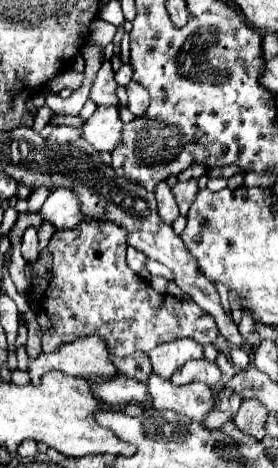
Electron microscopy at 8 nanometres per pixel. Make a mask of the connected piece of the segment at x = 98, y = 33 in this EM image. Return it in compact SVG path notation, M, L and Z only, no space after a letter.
M96 18L96 20L90 24L90 42L94 42L94 46L104 48L106 44L112 44L114 32L116 32L116 26L104 22L102 18Z

